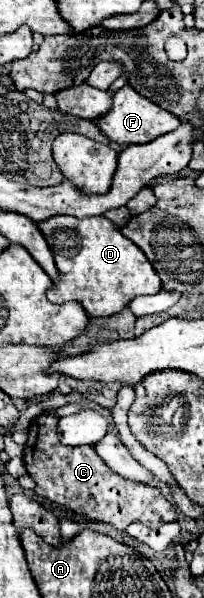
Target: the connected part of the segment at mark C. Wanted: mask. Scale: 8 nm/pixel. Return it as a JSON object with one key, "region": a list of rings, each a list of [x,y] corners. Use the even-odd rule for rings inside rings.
{"region":[[[42,413],[40,417],[36,417],[30,423],[30,435],[24,447],[24,465],[28,469],[28,475],[36,481],[36,493],[40,497],[46,497],[58,505],[64,505],[66,509],[84,515],[92,521],[104,521],[108,525],[112,525],[114,529],[126,531],[126,527],[130,523],[142,523],[146,527],[160,527],[162,523],[170,523],[170,521],[178,521],[178,509],[160,493],[158,487],[154,485],[146,485],[146,483],[136,483],[130,479],[122,479],[118,473],[114,473],[94,451],[94,447],[90,445],[80,445],[80,447],[64,447],[58,441],[56,435],[56,423],[58,417],[52,413]]]}

